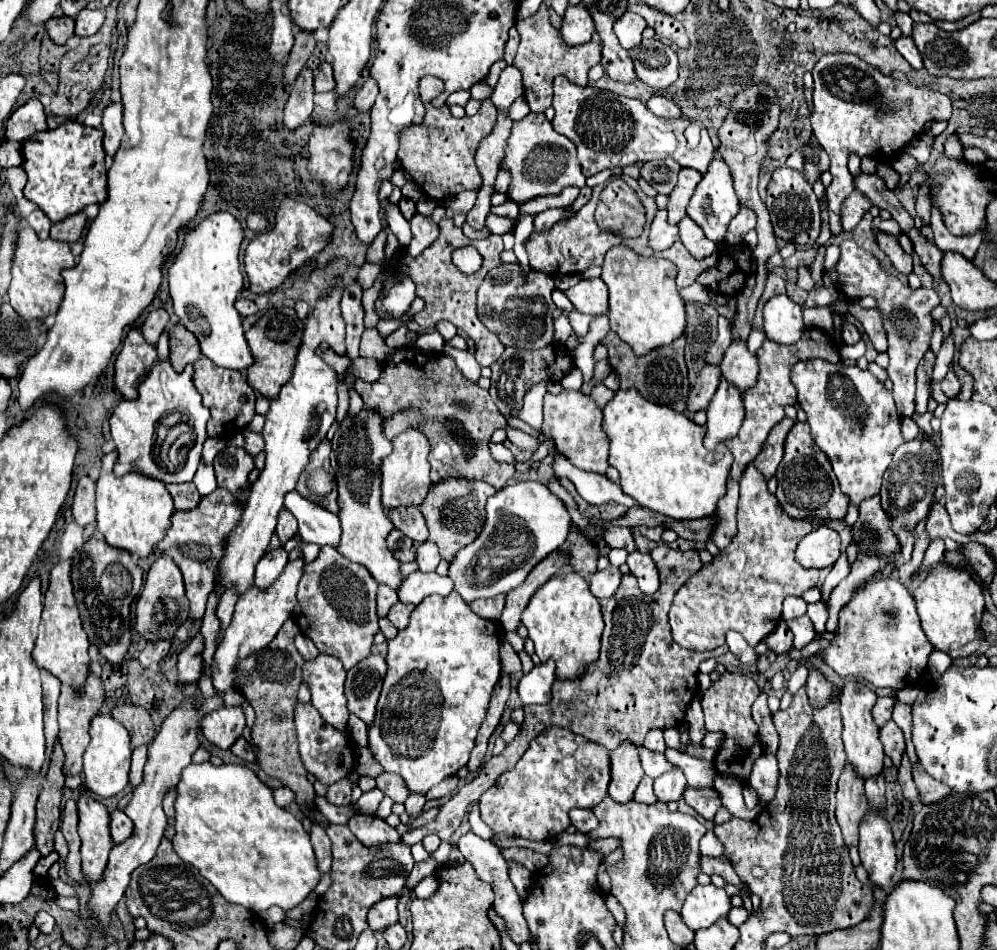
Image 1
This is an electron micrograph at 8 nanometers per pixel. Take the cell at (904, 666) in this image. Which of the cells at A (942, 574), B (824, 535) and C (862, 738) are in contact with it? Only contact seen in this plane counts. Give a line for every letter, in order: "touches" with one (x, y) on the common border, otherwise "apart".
A: touches (920, 623)
B: apart
C: touches (862, 680)

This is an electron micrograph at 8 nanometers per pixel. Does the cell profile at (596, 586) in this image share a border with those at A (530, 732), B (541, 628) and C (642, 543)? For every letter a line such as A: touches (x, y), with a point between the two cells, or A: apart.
A: touches (614, 592)
B: touches (590, 590)
C: apart

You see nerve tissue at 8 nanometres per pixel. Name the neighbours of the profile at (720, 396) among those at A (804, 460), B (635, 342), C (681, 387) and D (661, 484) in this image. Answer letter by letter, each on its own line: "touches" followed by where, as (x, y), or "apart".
A: apart
B: apart
C: apart
D: touches (705, 445)

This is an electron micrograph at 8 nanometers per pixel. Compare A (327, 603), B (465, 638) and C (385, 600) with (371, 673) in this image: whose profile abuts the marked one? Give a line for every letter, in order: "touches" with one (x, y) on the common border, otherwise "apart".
A: touches (359, 661)
B: touches (380, 692)
C: apart

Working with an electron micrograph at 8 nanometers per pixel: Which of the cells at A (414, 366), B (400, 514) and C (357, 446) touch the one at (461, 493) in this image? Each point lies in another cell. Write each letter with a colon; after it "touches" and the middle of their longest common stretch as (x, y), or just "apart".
A: touches (467, 479)
B: touches (425, 521)
C: apart

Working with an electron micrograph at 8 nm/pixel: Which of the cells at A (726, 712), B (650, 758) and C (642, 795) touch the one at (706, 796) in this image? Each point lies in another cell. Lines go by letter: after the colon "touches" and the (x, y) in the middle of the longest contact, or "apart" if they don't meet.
A: apart
B: apart
C: apart

